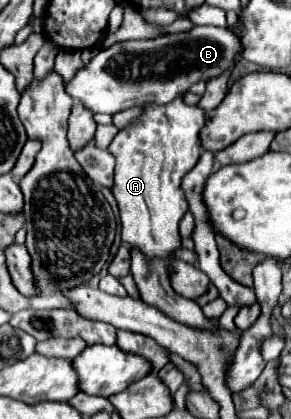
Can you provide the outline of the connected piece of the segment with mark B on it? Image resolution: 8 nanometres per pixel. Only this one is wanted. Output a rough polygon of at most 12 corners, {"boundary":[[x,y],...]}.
{"boundary":[[225,27],[101,49],[65,85],[93,113],[169,103],[243,51]]}

